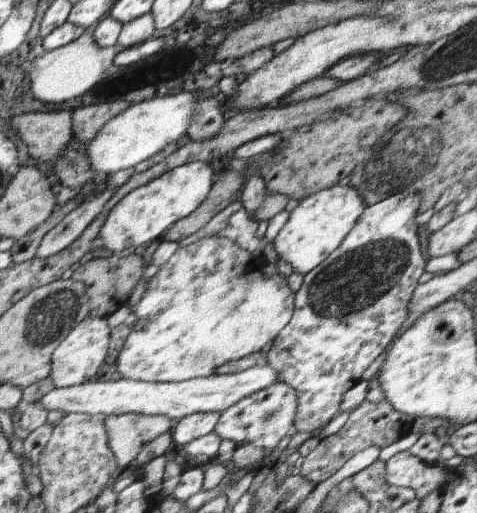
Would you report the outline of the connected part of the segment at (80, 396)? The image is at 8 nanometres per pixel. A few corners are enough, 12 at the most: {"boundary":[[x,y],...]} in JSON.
{"boundary":[[266,362],[182,382],[56,388],[46,410],[179,420],[280,382]]}

